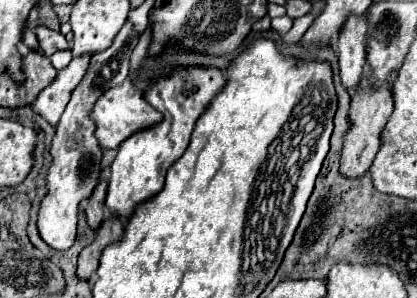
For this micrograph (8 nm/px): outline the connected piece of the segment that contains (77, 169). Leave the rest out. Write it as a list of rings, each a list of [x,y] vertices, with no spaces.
[[[127,20],[125,26],[115,36],[113,44],[107,50],[97,52],[91,58],[91,64],[87,68],[85,78],[73,90],[71,100],[65,106],[65,112],[57,124],[57,134],[53,138],[53,146],[51,146],[53,164],[49,168],[49,174],[47,174],[49,192],[41,202],[39,220],[37,220],[37,228],[39,228],[41,238],[55,250],[67,250],[73,244],[75,230],[77,230],[79,202],[89,198],[89,194],[93,192],[93,188],[99,182],[103,150],[97,144],[97,138],[93,134],[95,124],[89,118],[89,110],[105,90],[119,86],[123,80],[129,78],[129,58],[131,58],[131,52],[135,50],[135,46],[139,42],[139,34],[133,28],[135,28],[133,22]]]

